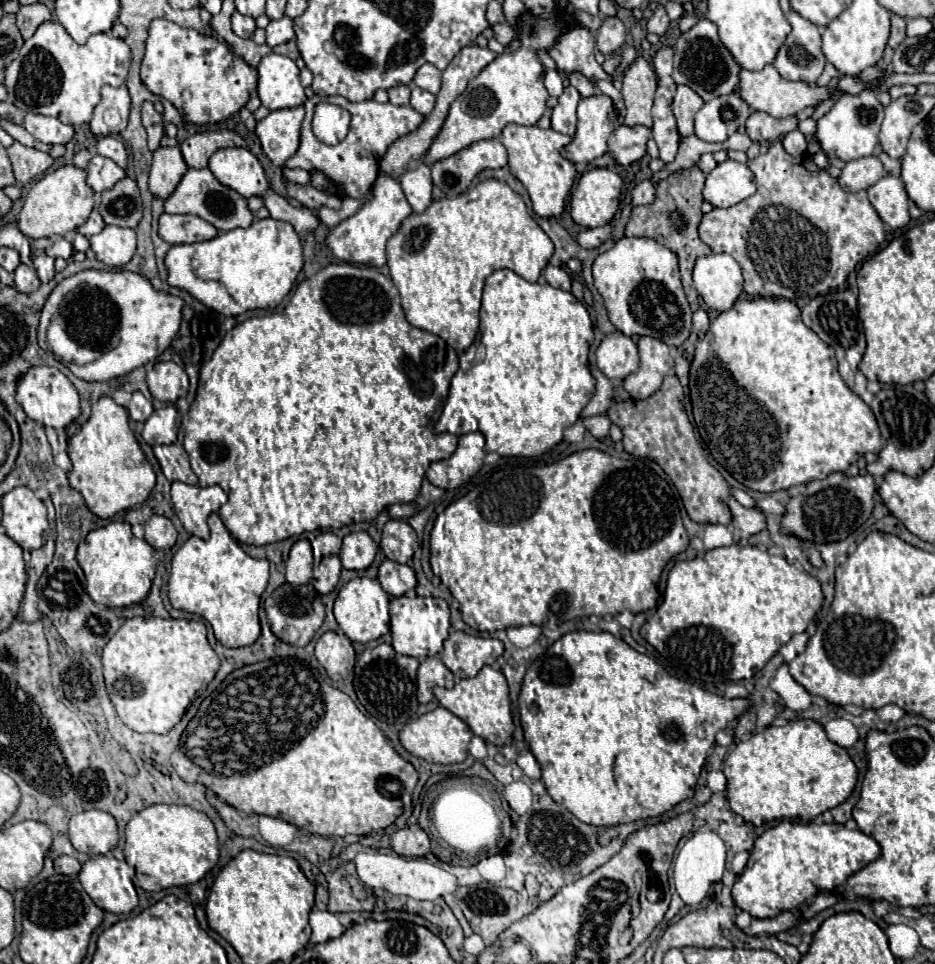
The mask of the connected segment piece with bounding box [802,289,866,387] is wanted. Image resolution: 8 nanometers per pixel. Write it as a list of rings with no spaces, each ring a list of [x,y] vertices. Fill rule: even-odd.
[[[838,289],[830,291],[826,295],[814,297],[804,309],[802,309],[802,321],[808,325],[824,343],[834,347],[836,359],[838,359],[838,371],[848,387],[854,387],[854,375],[858,371],[858,363],[864,355],[866,341],[864,341],[864,327],[858,317],[856,307],[856,293],[852,289]]]

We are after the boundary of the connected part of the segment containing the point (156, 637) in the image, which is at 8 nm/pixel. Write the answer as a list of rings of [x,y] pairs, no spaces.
[[[132,617],[102,651],[104,681],[122,723],[136,733],[168,733],[186,707],[214,679],[220,661],[206,639],[206,625],[188,619]]]

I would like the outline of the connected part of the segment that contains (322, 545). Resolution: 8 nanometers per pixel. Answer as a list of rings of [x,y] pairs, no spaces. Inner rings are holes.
[[[316,531],[316,533],[310,533],[308,539],[310,539],[310,543],[312,543],[316,561],[320,561],[322,557],[328,557],[328,555],[338,555],[340,543],[342,543],[342,539],[336,537],[334,533],[330,533],[330,531]]]

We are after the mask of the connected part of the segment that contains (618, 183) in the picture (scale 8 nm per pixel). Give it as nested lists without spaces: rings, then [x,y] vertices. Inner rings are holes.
[[[586,171],[570,197],[570,215],[578,225],[600,227],[612,221],[622,191],[622,179],[616,171]]]

